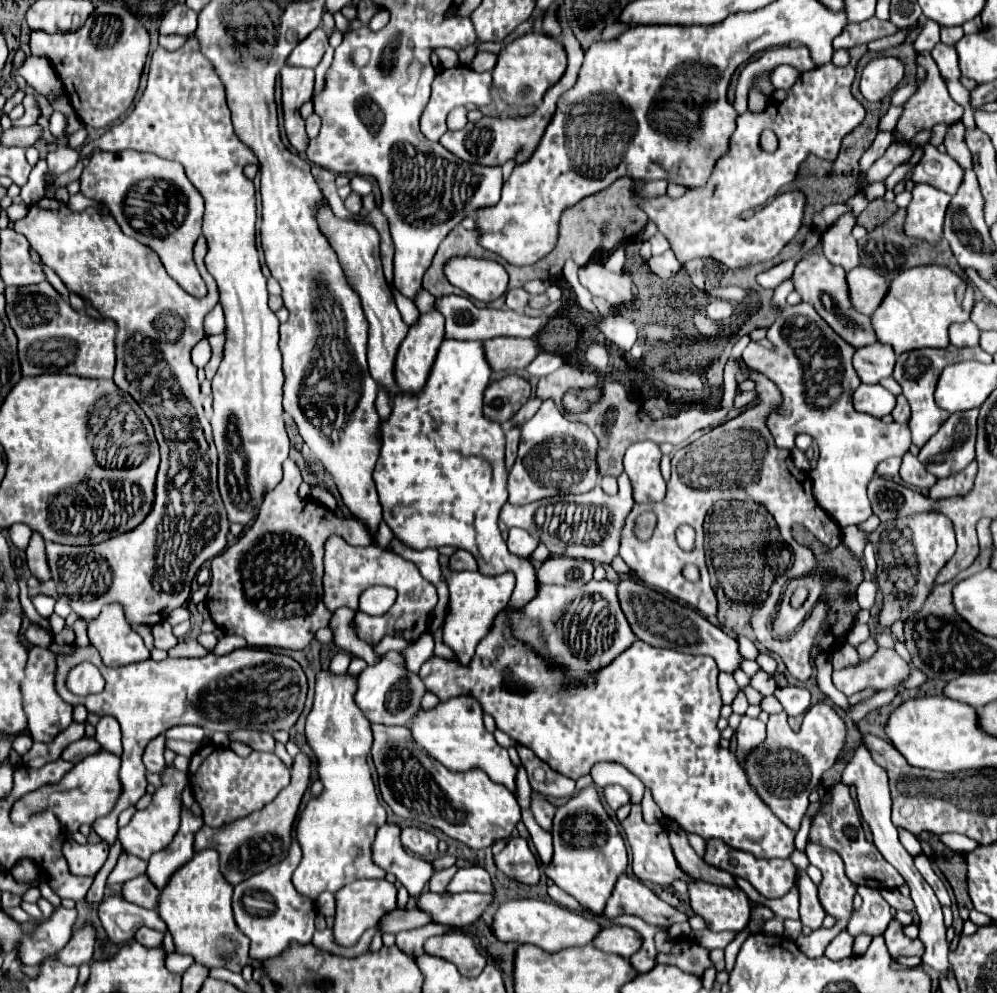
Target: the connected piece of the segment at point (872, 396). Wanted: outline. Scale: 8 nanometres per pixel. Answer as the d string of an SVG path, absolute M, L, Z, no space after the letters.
M860 384L856 390L854 390L854 408L858 412L866 412L870 416L876 416L876 418L882 418L884 414L890 414L894 404L896 404L896 398L892 392L888 392L886 388L882 388L880 384Z

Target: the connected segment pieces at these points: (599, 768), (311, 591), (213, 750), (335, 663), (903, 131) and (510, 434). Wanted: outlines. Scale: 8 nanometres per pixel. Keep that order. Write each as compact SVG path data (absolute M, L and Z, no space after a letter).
M598 762L592 766L592 772L590 772L594 784L598 788L604 788L608 784L620 784L624 786L628 792L630 792L630 798L632 802L638 802L642 800L642 794L644 794L644 786L642 782L638 782L638 778L626 770L624 766L620 764L614 764L614 762Z
M288 458L282 464L282 470L284 470L282 482L266 494L254 526L236 544L226 548L220 556L212 560L212 578L206 604L216 626L224 634L236 634L246 638L250 648L304 650L308 642L314 638L314 632L318 628L326 628L332 618L332 612L328 612L322 602L322 574L324 574L322 556L326 538L330 534L338 534L348 544L368 546L370 536L356 518L342 520L328 508L322 508L322 504L310 498L306 500L298 498L296 492L302 482L302 476L294 460Z
M204 744L190 758L188 778L194 800L202 808L204 822L208 826L222 826L272 802L290 782L290 770L276 754L270 752L252 752L248 758L240 758L230 748Z
M337 653L329 665L329 671L333 674L341 674L347 671L351 657L346 653Z
M920 52L920 54L916 56L916 64L926 70L926 78L918 84L916 92L914 92L914 94L910 96L910 100L904 104L902 116L900 116L898 124L896 124L896 128L892 130L892 140L894 140L894 142L898 142L898 140L910 140L918 130L932 128L932 126L936 126L936 124L940 124L940 122L944 122L944 124L956 122L958 118L962 118L962 112L964 112L964 108L950 98L950 94L948 94L948 90L946 90L946 84L942 82L940 72L938 72L938 66L936 66L936 62L932 60L930 52Z
M510 428L506 432L506 458L504 458L506 470L510 470L512 464L514 464L516 450L518 450L518 442L520 442L520 430L518 428Z

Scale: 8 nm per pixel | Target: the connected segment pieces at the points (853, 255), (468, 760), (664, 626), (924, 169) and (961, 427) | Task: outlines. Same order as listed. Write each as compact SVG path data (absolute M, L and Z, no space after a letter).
M844 214L838 220L834 220L820 238L820 246L824 250L824 256L832 264L840 264L846 272L858 266L858 246L852 238L852 228L856 224L854 214Z
M456 696L446 702L440 702L432 710L418 710L418 714L410 720L412 740L418 746L424 746L430 758L442 762L448 770L466 772L472 768L480 768L488 774L492 782L506 786L516 796L516 766L510 762L506 748L498 746L494 736L482 724L482 708L472 696Z
M624 578L616 584L618 590L618 602L622 606L622 612L626 614L626 620L632 628L632 632L636 634L638 640L650 644L650 646L662 646L662 648L672 648L684 654L704 654L704 656L712 656L718 664L720 670L724 672L732 672L738 668L740 664L740 654L738 654L738 644L734 638L730 638L728 634L724 634L720 628L716 628L714 624L710 624L704 616L700 616L698 612L694 612L688 606L682 604L674 604L672 608L672 600L664 598L662 594L650 590L648 586L632 580L632 578Z
M932 144L924 146L924 156L912 172L912 182L926 182L946 194L954 194L962 182L964 170L948 154L938 152Z
M978 408L966 410L966 412L954 412L950 418L938 428L934 438L926 442L926 446L920 448L918 460L930 470L930 474L938 478L946 478L962 468L966 468L974 460L974 442L976 442L976 420L978 420Z

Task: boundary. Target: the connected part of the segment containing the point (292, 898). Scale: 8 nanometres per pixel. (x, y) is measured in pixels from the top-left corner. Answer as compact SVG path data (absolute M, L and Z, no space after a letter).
M292 840L288 856L278 862L276 866L266 868L264 872L248 878L246 882L234 886L234 920L238 928L250 938L250 956L256 960L266 960L278 956L292 940L306 944L312 940L314 934L314 918L316 918L316 904L308 898L302 898L298 890L294 890L292 874L300 864L300 846Z

